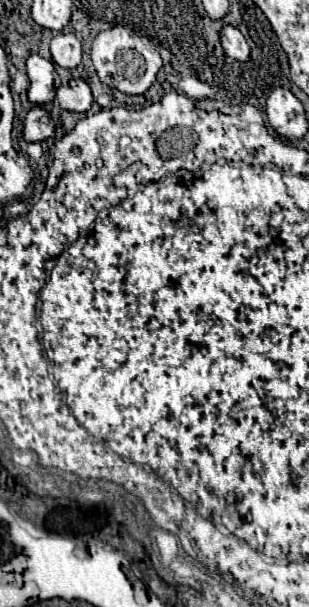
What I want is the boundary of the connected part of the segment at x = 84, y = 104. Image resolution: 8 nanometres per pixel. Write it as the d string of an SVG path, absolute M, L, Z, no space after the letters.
M73 78L73 80L69 80L67 86L61 86L57 90L55 98L59 98L61 108L71 110L71 112L87 112L93 104L91 88L81 78Z

